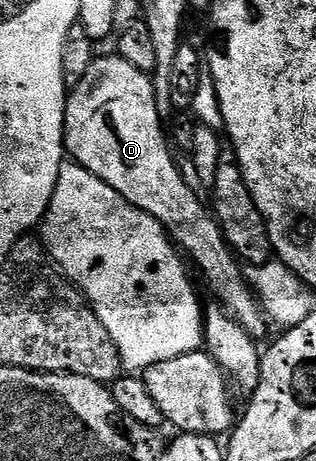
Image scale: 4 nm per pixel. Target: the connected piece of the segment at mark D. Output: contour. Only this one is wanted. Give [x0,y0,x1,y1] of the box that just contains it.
[64,53,270,340]

